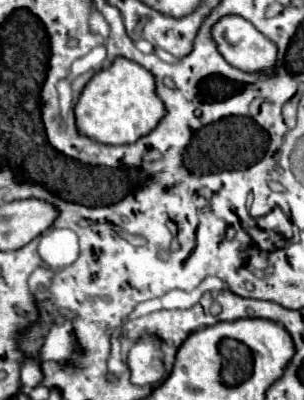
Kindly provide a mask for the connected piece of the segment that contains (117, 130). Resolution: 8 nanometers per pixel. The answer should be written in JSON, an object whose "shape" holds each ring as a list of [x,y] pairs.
{"shape":[[[115,58],[109,68],[99,70],[75,104],[77,130],[99,144],[133,144],[151,132],[163,116],[165,106],[155,94],[153,74],[127,58]]]}

